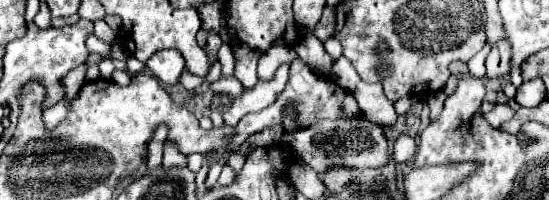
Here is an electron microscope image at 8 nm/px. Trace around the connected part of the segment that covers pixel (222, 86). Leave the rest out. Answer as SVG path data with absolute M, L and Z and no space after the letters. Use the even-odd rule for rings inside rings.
M230 76L230 78L220 78L218 82L214 82L214 84L210 84L210 88L212 88L212 92L226 92L226 94L232 94L232 96L240 96L242 94L242 84L234 78L234 76Z

